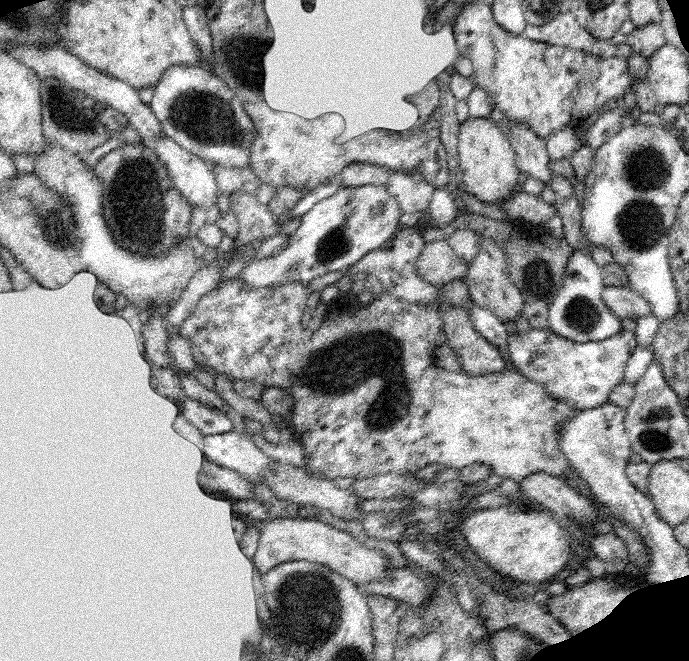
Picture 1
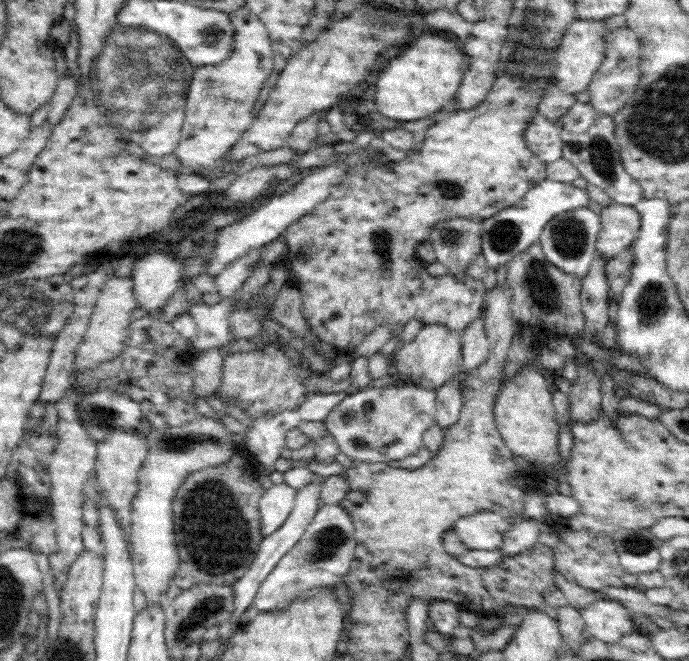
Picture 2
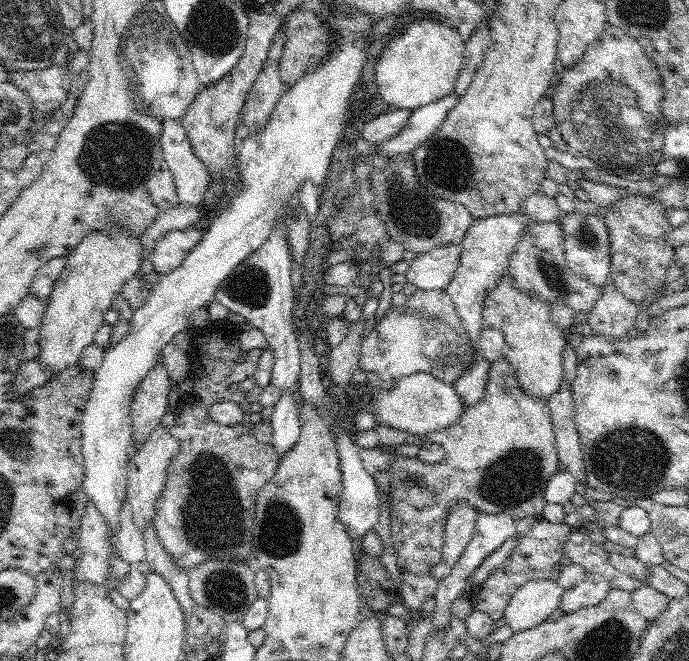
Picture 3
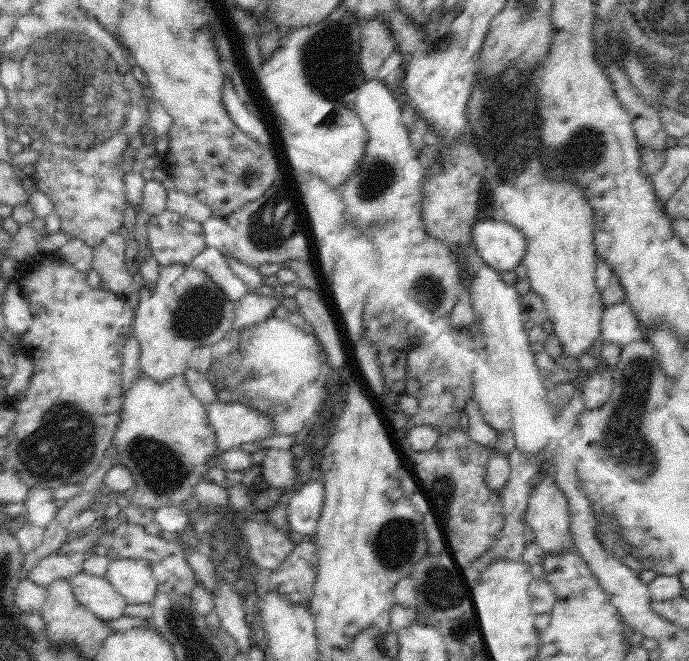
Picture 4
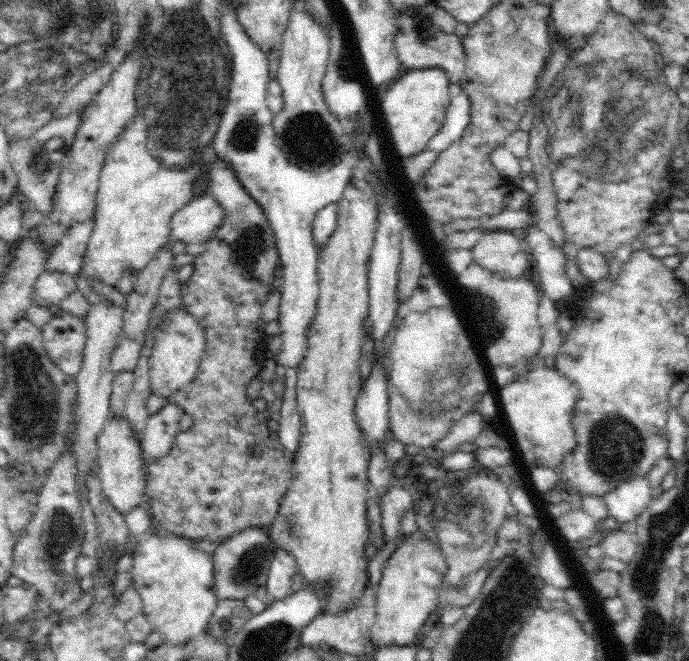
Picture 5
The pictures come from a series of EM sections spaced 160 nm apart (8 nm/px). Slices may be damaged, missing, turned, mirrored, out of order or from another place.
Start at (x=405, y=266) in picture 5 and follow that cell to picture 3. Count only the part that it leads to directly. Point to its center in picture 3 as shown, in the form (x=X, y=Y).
(x=344, y=358)

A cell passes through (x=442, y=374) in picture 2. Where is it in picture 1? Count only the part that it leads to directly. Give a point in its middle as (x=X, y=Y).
(x=438, y=263)

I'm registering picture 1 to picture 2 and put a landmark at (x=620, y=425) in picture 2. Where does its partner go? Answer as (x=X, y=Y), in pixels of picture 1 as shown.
(x=566, y=149)

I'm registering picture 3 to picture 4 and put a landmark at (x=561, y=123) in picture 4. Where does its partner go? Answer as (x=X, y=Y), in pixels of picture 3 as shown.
(x=128, y=127)

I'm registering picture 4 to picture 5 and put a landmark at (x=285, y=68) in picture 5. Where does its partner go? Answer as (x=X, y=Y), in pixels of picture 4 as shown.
(x=392, y=101)

